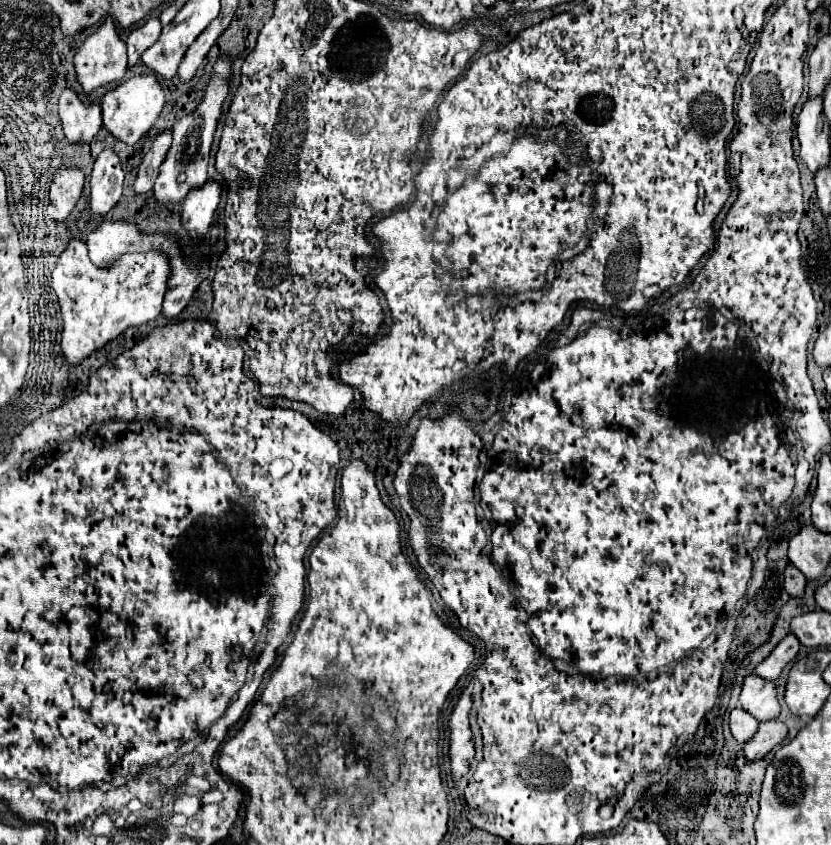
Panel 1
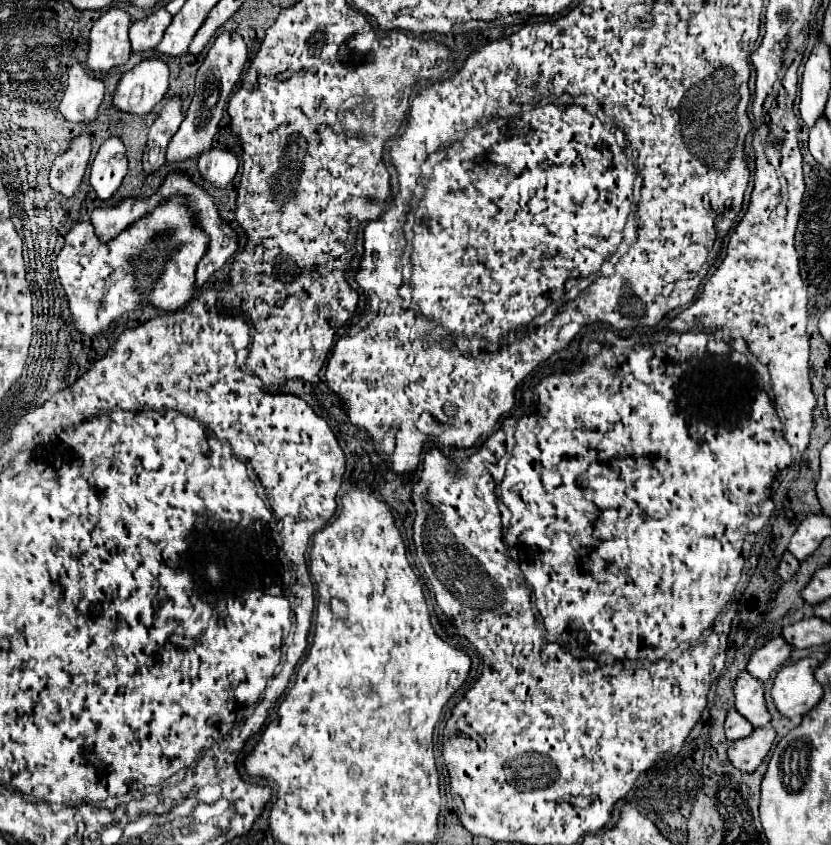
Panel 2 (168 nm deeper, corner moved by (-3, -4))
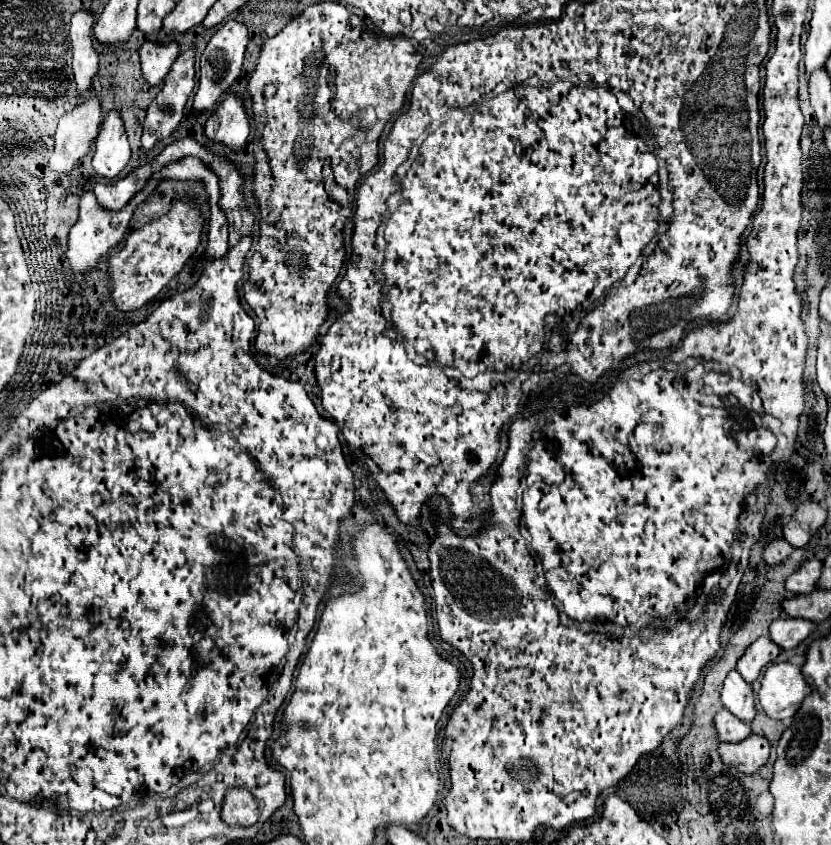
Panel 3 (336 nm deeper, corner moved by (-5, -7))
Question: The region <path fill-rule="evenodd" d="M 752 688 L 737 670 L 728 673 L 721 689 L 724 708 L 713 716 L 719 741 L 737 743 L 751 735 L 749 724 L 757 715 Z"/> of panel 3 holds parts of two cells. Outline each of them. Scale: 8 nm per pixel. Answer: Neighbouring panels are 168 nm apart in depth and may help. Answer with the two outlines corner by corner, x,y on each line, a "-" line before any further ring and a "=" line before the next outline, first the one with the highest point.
733,670
728,673
721,689
721,701
724,708
747,724
750,724
757,715
752,688
751,683
744,681
741,673
=
726,708
713,716
714,726
717,730
719,741
724,743
737,743
749,737
752,733
751,726
739,717
733,715

